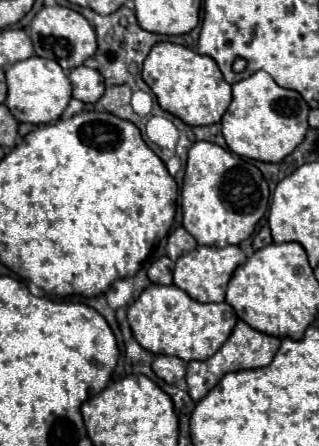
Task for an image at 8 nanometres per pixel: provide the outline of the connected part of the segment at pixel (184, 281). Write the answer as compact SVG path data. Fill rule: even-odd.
M197 246L195 250L183 254L173 270L173 284L187 292L193 300L211 304L211 302L225 302L225 290L233 276L233 272L247 262L245 252L239 246L225 246L225 248L213 248L213 246Z

